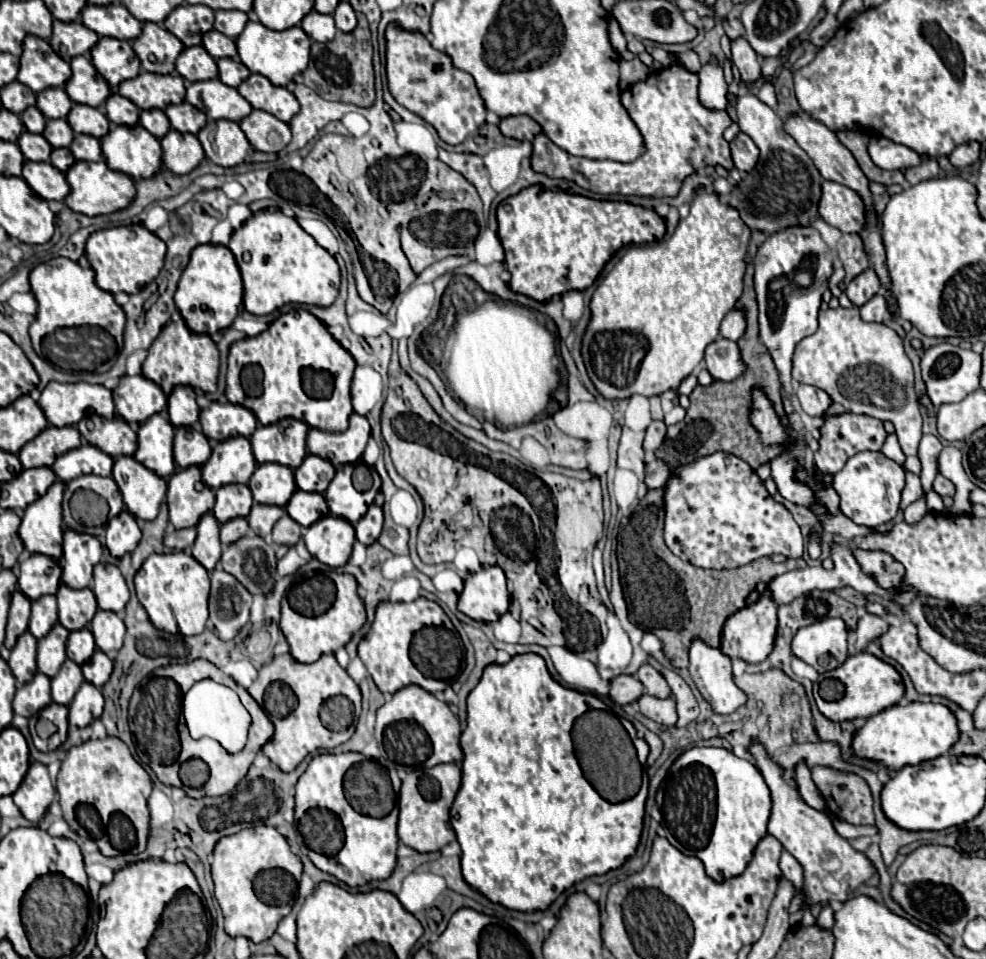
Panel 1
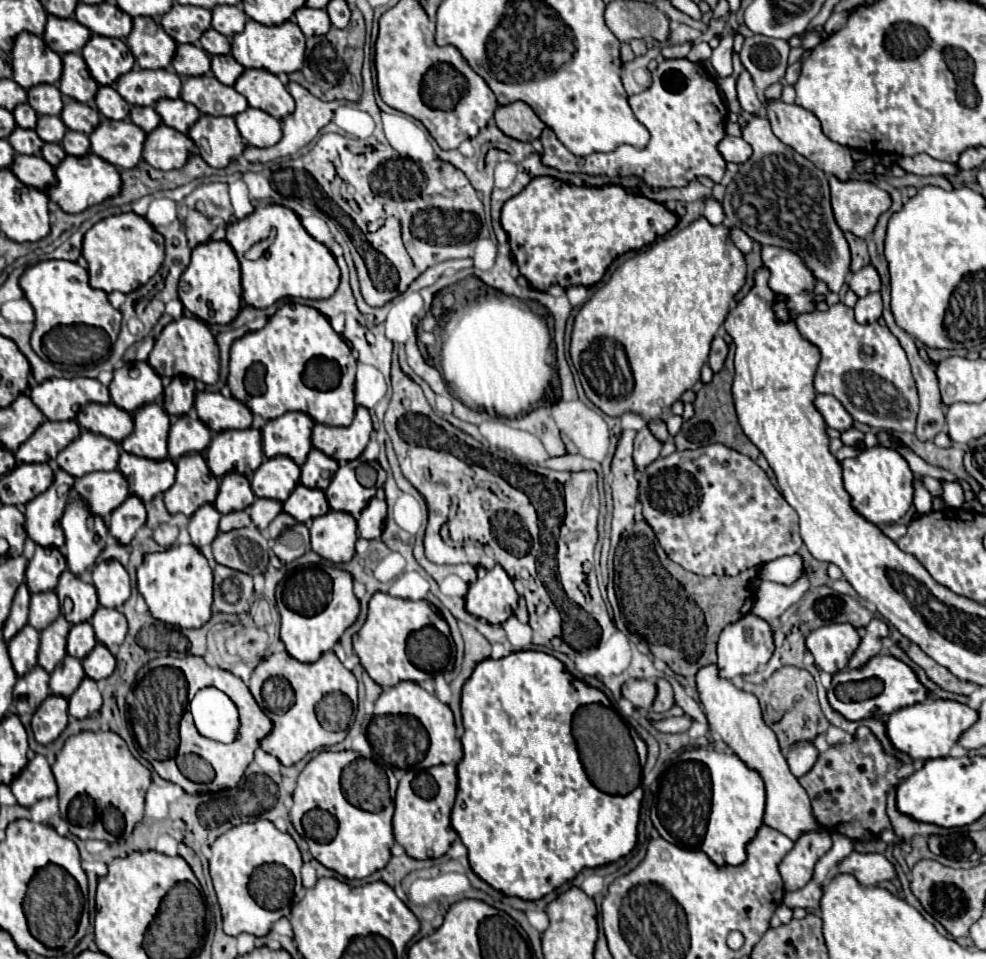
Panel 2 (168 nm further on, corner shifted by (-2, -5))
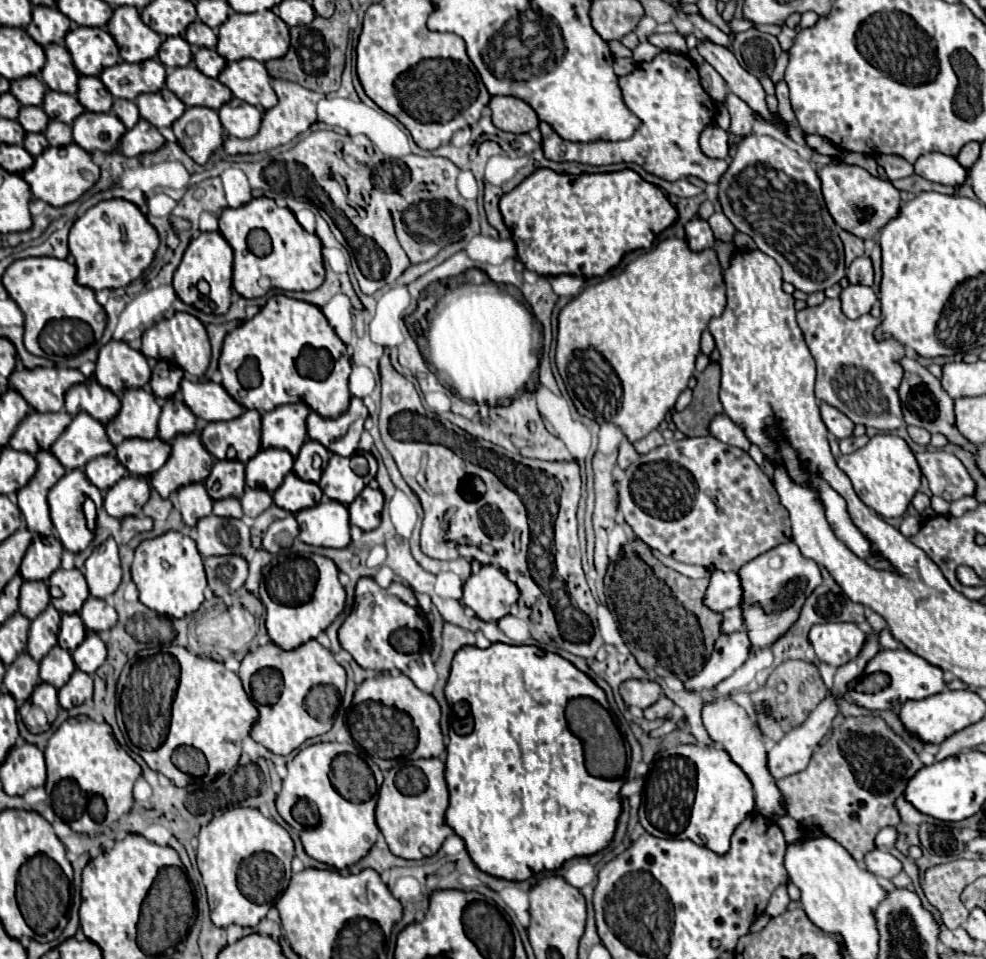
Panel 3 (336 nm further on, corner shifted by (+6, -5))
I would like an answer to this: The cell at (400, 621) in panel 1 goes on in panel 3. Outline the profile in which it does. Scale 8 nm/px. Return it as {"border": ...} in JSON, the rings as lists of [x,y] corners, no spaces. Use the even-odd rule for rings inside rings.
{"border":[[[361,578],[357,582],[355,606],[353,606],[353,612],[345,618],[343,626],[339,628],[339,642],[361,668],[369,668],[375,672],[391,672],[391,670],[405,672],[409,668],[409,662],[419,658],[419,654],[405,656],[403,650],[397,650],[395,646],[389,644],[389,636],[393,636],[399,630],[415,628],[419,632],[431,632],[419,606],[413,606],[405,600],[409,598],[409,594],[413,596],[413,592],[403,584],[391,584],[387,590],[383,590],[377,586],[373,578]],[[401,626],[407,626],[407,628],[401,628]]]}

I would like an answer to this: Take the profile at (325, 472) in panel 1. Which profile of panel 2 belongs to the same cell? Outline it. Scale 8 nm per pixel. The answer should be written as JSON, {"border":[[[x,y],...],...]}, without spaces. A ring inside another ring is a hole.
{"border":[[[311,448],[307,462],[301,466],[301,484],[307,488],[325,490],[337,468],[339,464],[335,462],[335,458]]]}

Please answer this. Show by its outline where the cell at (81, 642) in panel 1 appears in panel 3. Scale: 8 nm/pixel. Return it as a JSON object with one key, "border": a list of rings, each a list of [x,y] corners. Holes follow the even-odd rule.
{"border":[[[63,614],[59,628],[59,646],[73,652],[85,640],[85,636],[87,632],[79,614]]]}

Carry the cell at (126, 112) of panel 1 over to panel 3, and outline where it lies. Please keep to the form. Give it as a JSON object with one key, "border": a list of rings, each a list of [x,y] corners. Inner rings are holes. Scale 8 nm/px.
{"border":[[[97,76],[79,78],[77,100],[81,102],[85,110],[97,112],[97,114],[107,114],[113,106],[113,96],[109,94],[109,90],[103,86],[103,82]]]}

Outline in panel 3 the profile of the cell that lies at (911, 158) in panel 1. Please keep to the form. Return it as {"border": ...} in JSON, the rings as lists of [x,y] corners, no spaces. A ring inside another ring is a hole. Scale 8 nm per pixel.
{"border":[[[941,152],[923,154],[915,160],[913,166],[915,166],[915,174],[931,182],[939,182],[947,186],[961,186],[965,182],[965,168],[955,158],[945,156]]]}

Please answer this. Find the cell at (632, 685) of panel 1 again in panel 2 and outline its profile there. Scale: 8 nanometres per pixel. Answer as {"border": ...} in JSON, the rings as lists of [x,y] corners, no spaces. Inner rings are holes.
{"border":[[[629,680],[623,684],[623,696],[635,708],[649,708],[657,696],[657,686],[653,680]]]}

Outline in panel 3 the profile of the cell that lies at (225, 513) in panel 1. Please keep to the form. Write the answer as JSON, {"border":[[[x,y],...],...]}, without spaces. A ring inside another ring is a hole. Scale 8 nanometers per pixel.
{"border":[[[237,460],[215,462],[205,488],[213,500],[241,498],[245,490],[245,466]]]}

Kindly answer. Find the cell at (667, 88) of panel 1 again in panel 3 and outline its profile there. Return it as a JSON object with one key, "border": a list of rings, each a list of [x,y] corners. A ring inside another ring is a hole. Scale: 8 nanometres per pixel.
{"border":[[[661,52],[651,62],[641,62],[631,74],[619,78],[623,102],[641,120],[639,130],[627,142],[599,142],[599,144],[573,144],[565,142],[549,124],[541,122],[541,146],[547,160],[553,162],[581,162],[591,166],[607,166],[633,162],[643,170],[675,182],[685,176],[697,176],[703,182],[717,184],[727,170],[725,160],[707,158],[699,146],[699,134],[713,124],[717,104],[703,90],[697,74],[697,64],[683,54]]]}

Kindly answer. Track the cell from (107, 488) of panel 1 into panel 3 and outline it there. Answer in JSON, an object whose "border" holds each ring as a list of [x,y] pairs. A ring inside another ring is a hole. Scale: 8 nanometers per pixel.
{"border":[[[109,454],[109,456],[99,456],[99,458],[91,460],[85,466],[85,474],[93,486],[97,486],[101,492],[107,492],[111,486],[115,486],[129,472],[119,464],[119,460],[115,456]]]}

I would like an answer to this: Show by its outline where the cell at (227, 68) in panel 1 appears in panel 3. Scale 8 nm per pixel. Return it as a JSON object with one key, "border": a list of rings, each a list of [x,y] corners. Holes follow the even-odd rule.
{"border":[[[199,48],[197,54],[193,56],[193,62],[195,62],[197,68],[199,68],[205,76],[209,76],[209,78],[217,78],[219,72],[227,66],[227,60],[221,58],[221,56],[219,56],[215,50],[211,50],[211,48]]]}

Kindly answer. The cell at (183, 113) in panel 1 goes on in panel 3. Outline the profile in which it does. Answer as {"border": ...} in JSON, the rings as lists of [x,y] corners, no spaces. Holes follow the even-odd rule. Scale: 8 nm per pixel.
{"border":[[[167,88],[155,94],[139,94],[135,104],[139,108],[141,118],[149,120],[157,128],[173,126],[173,122],[179,120],[185,112],[185,104]]]}

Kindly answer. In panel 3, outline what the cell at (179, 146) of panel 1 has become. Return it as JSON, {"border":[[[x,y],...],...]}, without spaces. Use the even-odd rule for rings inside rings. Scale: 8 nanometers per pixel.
{"border":[[[139,120],[135,124],[135,128],[127,130],[121,138],[121,152],[125,156],[141,156],[147,152],[155,152],[159,150],[159,146],[163,146],[163,142],[167,142],[161,132],[151,126],[147,120]]]}

